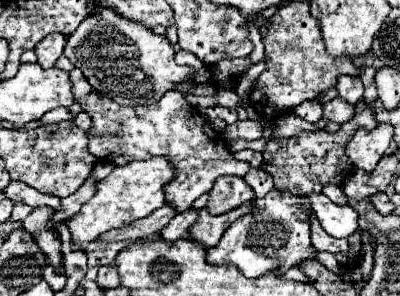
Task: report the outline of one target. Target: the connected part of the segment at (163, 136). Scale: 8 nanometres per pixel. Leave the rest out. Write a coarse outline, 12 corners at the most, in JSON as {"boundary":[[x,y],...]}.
{"boundary":[[91,91],[89,153],[101,161],[165,157],[177,213],[221,175],[245,177],[227,141],[167,91],[123,107]]}

